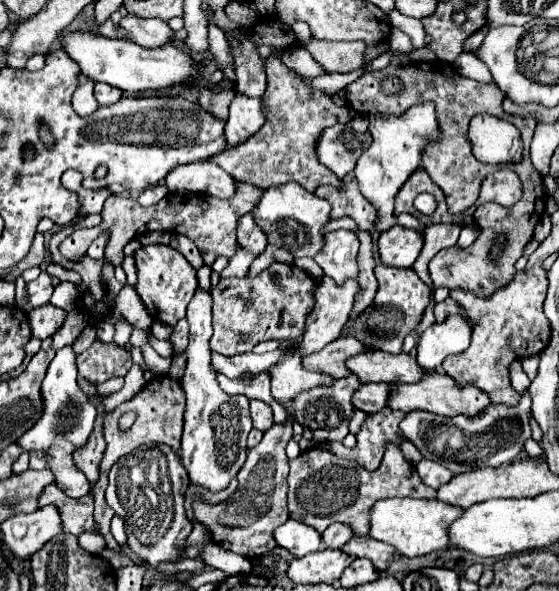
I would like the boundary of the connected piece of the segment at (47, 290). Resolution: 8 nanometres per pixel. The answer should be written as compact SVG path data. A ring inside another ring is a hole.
M41 272L41 276L29 284L25 284L27 290L27 304L23 306L25 312L39 308L43 304L49 302L51 294L53 294L53 286L51 286L51 276L47 272Z

